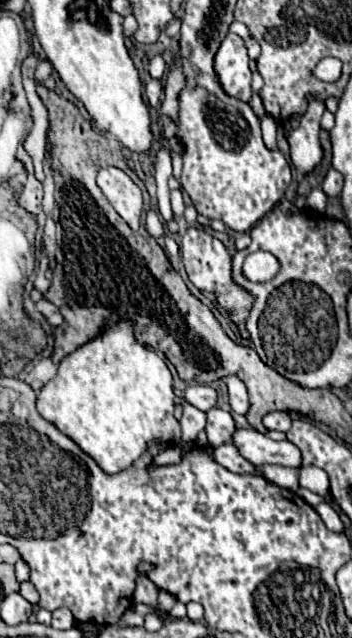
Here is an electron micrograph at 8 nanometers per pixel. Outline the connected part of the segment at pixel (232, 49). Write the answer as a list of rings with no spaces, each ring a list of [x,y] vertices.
[[[233,32],[227,34],[215,54],[215,74],[225,94],[231,94],[231,98],[239,98],[241,102],[251,100],[253,90],[247,48],[243,38]]]

